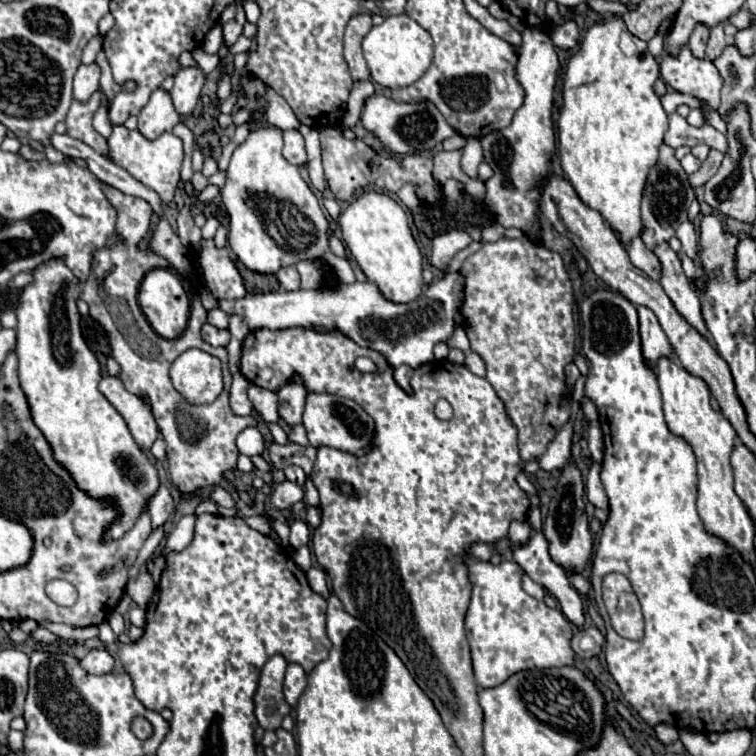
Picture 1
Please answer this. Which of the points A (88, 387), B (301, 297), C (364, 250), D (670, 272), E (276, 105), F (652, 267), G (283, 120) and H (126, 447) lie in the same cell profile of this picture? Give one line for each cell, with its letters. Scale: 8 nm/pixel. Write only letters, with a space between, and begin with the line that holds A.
A H
B
C
D
E G
F

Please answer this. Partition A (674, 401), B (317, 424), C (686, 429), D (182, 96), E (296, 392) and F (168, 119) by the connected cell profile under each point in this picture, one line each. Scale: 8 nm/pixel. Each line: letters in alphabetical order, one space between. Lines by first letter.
A C
B
D
E
F

